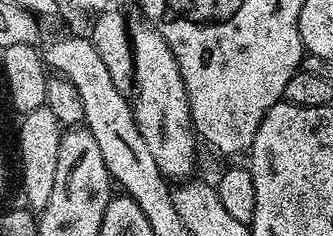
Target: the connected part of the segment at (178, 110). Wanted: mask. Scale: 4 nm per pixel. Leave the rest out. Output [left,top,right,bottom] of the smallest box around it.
[129,22,197,182]

